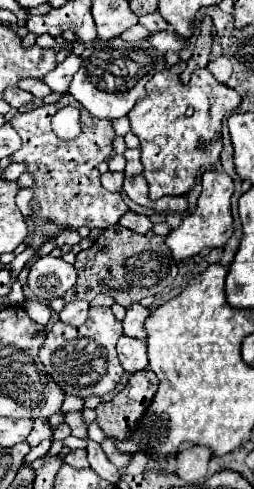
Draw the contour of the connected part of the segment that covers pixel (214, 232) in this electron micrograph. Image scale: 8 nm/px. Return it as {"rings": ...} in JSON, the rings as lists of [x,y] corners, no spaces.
{"rings":[[[207,171],[201,177],[201,195],[197,199],[195,213],[187,215],[177,229],[173,229],[165,243],[173,255],[175,261],[185,261],[193,255],[199,255],[203,249],[215,249],[229,241],[233,235],[233,217],[231,217],[231,195],[233,195],[233,181],[225,173]]]}

